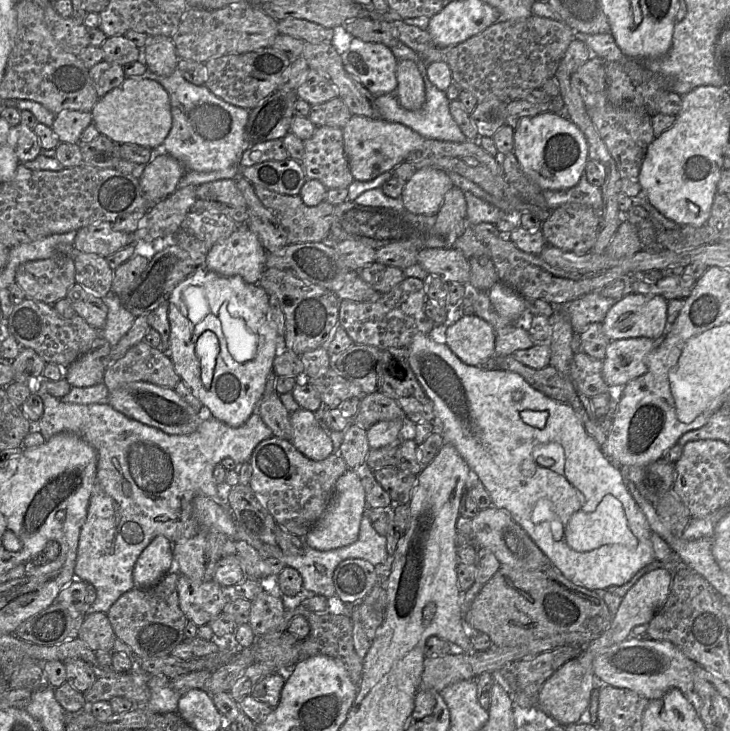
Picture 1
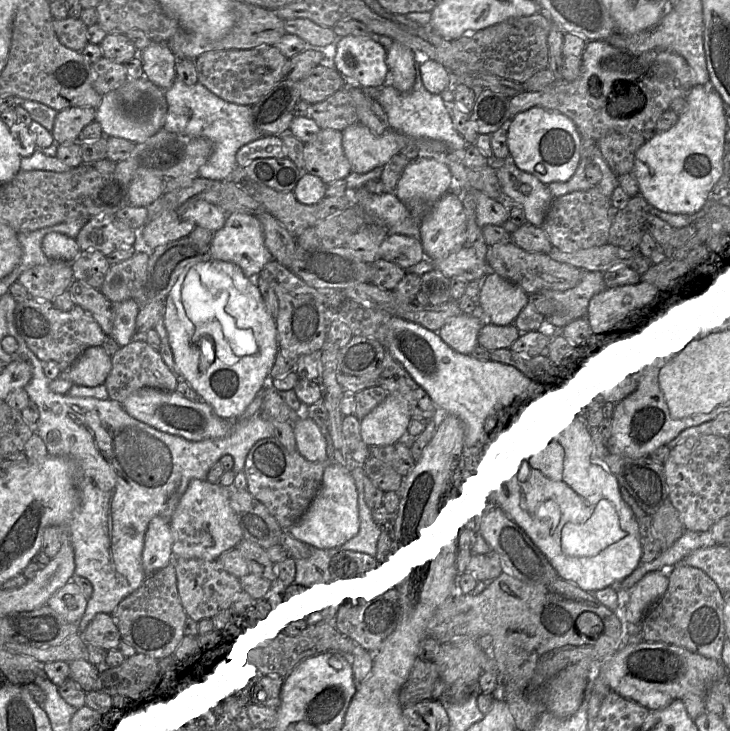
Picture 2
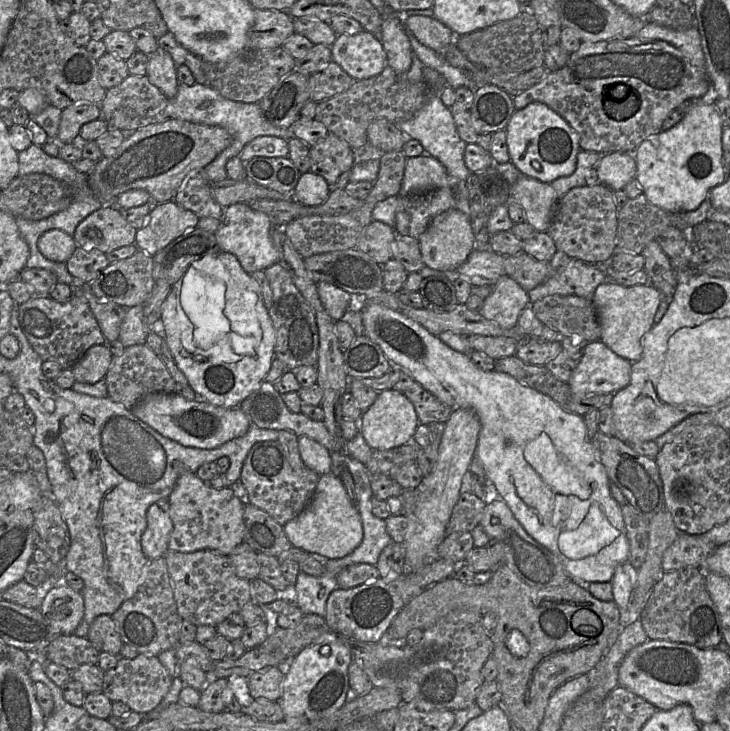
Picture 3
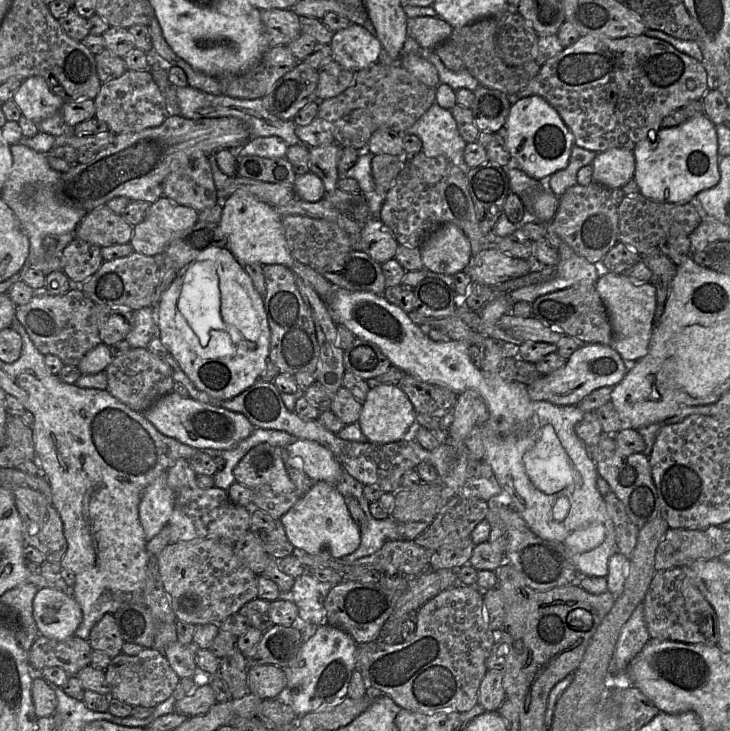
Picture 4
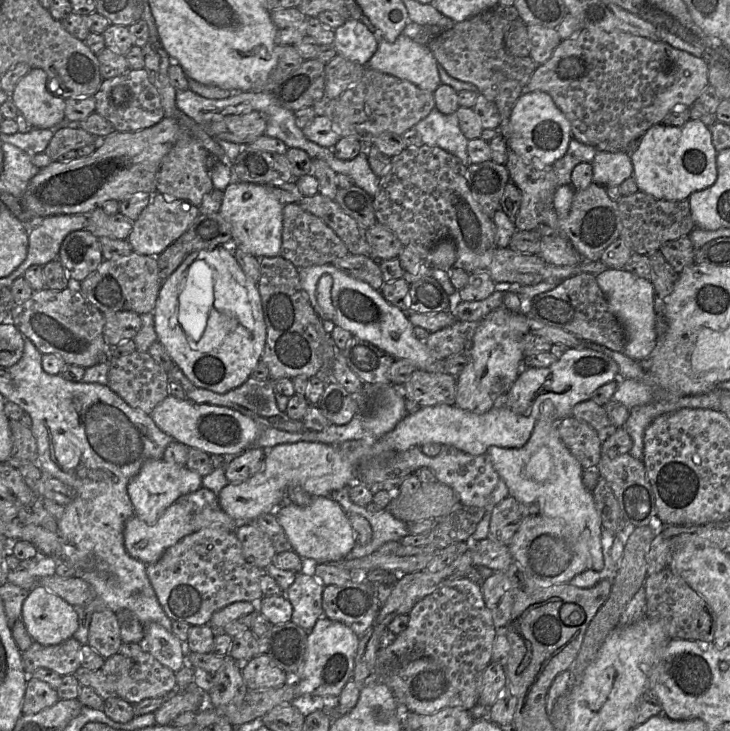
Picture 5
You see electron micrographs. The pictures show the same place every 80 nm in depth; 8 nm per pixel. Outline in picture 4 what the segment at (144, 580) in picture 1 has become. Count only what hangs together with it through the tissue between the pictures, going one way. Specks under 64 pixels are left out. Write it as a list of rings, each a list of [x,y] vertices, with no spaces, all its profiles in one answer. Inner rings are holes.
[[[165,472],[145,488],[139,503],[139,518],[146,541],[155,537],[168,524],[173,507],[174,493],[168,485]]]

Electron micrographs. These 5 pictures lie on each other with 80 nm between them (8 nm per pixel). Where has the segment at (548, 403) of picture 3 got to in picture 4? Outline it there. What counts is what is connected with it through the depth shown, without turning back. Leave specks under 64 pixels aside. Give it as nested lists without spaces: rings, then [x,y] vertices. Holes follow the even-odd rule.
[[[336,288],[328,303],[328,310],[337,325],[345,326],[357,338],[377,345],[392,365],[402,369],[406,374],[423,382],[447,388],[457,395],[467,390],[477,392],[489,411],[488,421],[478,427],[481,428],[485,461],[491,466],[505,494],[504,501],[520,514],[537,536],[563,543],[581,576],[607,578],[609,558],[618,551],[616,534],[603,496],[597,488],[599,475],[595,461],[575,432],[575,425],[585,415],[577,405],[560,406],[548,401],[533,401],[526,385],[506,380],[499,374],[485,374],[472,363],[468,353],[470,345],[461,341],[432,340],[410,315],[389,303],[384,295]]]

